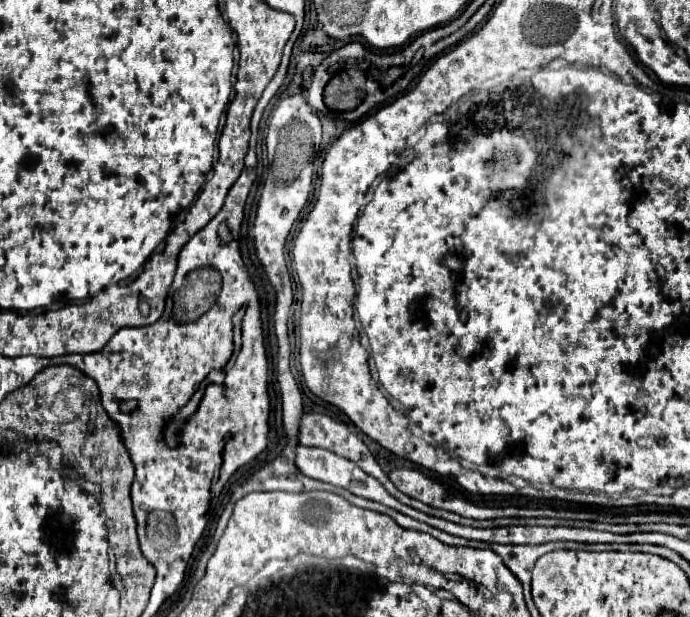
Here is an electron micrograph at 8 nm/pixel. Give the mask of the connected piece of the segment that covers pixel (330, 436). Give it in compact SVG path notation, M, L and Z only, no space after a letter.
M306 411L304 418L302 418L302 426L300 426L300 444L302 444L302 446L328 448L330 452L336 452L338 456L344 456L344 458L356 462L366 474L374 476L374 478L376 478L376 480L378 480L394 498L398 498L398 500L404 502L406 506L412 506L412 508L416 508L416 510L422 510L422 512L426 512L426 514L432 514L432 516L440 516L440 518L444 518L444 520L452 520L452 522L456 522L456 524L466 524L466 526L476 526L476 528L494 528L494 520L470 520L470 518L458 516L458 514L454 514L454 512L446 512L446 510L432 508L432 506L428 506L428 504L424 504L424 502L418 502L418 500L412 500L410 496L406 496L404 492L400 492L400 490L388 480L388 476L382 472L382 468L378 466L376 458L374 458L372 452L368 450L368 446L364 444L358 434L352 432L353 430L349 425L340 420L334 420L329 414L324 412Z

